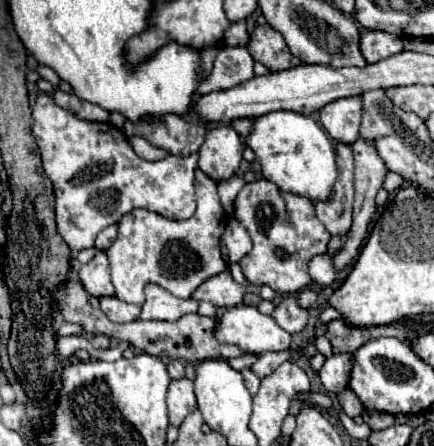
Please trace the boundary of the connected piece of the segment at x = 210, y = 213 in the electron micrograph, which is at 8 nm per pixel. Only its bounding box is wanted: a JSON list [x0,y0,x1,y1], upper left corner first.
[106,169,226,305]

